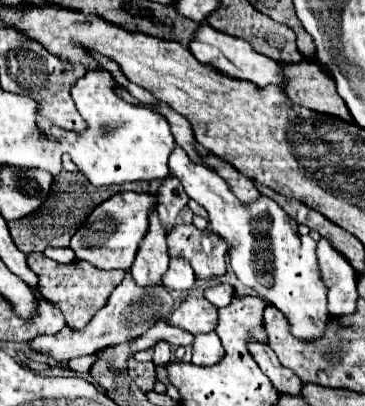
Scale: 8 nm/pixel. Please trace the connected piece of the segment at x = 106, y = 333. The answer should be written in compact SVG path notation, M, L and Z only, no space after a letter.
M126 271L122 283L112 291L108 305L104 309L100 309L92 321L88 321L88 327L76 331L70 327L60 329L56 335L40 335L34 341L30 341L30 349L44 353L48 357L52 357L54 361L70 361L74 357L82 357L82 355L92 355L108 345L116 345L116 343L126 343L138 335L142 335L144 331L148 331L148 327L152 327L158 321L168 319L168 315L174 309L174 299L168 293L168 289L162 283L154 283L154 285L138 285L130 271Z

